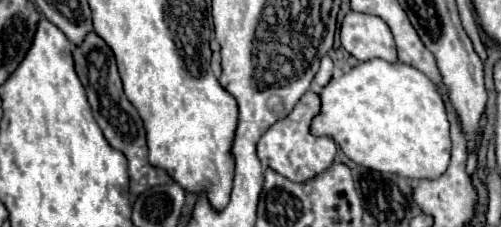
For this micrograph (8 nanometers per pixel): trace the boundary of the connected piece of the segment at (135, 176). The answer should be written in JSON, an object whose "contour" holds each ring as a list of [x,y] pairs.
{"contour":[[[92,30],[86,34],[82,44],[74,44],[72,48],[72,58],[74,58],[74,66],[76,66],[76,74],[86,90],[88,102],[92,106],[92,114],[94,120],[98,122],[104,138],[108,140],[108,144],[116,150],[120,150],[126,160],[128,160],[128,174],[130,174],[130,192],[132,194],[142,194],[146,188],[156,186],[156,184],[168,184],[172,182],[170,176],[148,164],[148,148],[146,148],[146,136],[144,136],[144,126],[142,120],[136,112],[136,108],[128,102],[128,98],[124,96],[122,90],[122,80],[118,76],[118,68],[116,68],[116,60],[114,54],[110,50],[110,46]]]}

